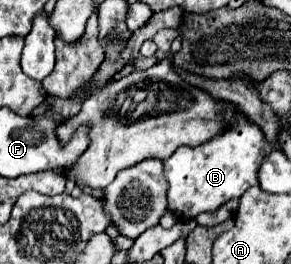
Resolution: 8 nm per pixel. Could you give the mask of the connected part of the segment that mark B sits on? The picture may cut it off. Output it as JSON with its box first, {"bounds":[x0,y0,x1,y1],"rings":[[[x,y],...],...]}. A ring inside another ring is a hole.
{"bounds":[165,111,273,219],"rings":[[[235,111],[235,117],[229,117],[235,121],[229,121],[229,129],[221,133],[219,137],[211,139],[209,143],[203,143],[199,147],[179,147],[169,159],[165,159],[165,177],[169,181],[169,209],[181,219],[181,215],[187,219],[197,217],[203,211],[215,211],[229,199],[241,197],[249,187],[257,185],[257,169],[261,159],[273,151],[273,147],[265,141],[263,131],[253,125],[245,115]]]}

